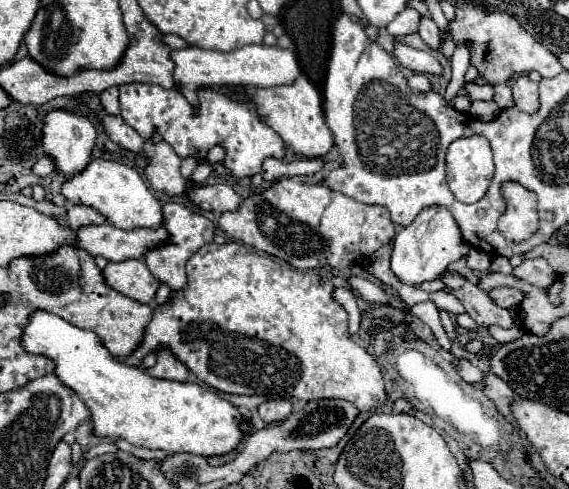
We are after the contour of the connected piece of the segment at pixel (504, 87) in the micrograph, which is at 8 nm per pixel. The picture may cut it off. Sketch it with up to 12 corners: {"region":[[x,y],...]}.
{"region":[[489,84],[495,90],[495,102],[503,108],[513,106],[509,84]]}

